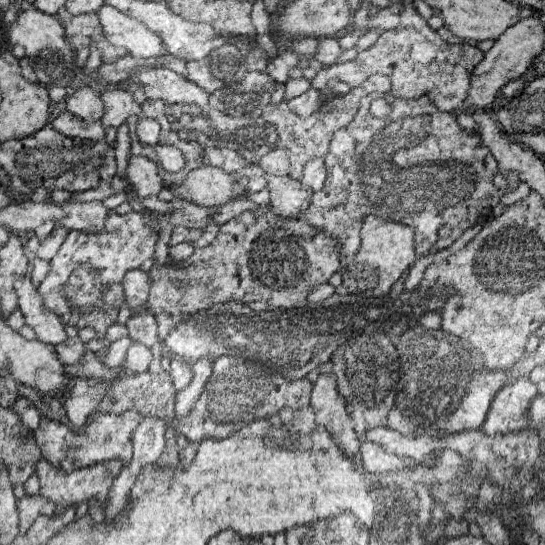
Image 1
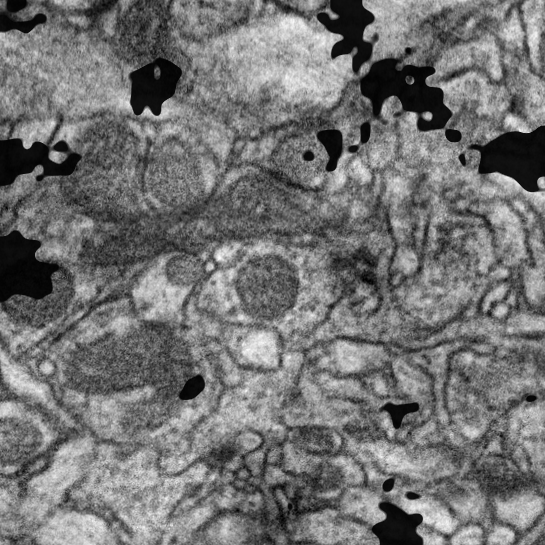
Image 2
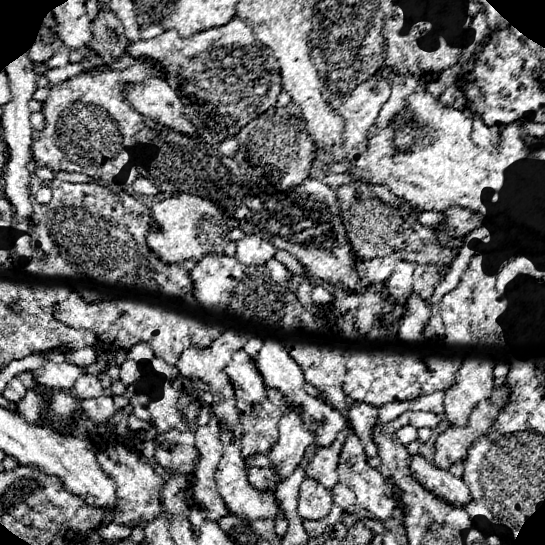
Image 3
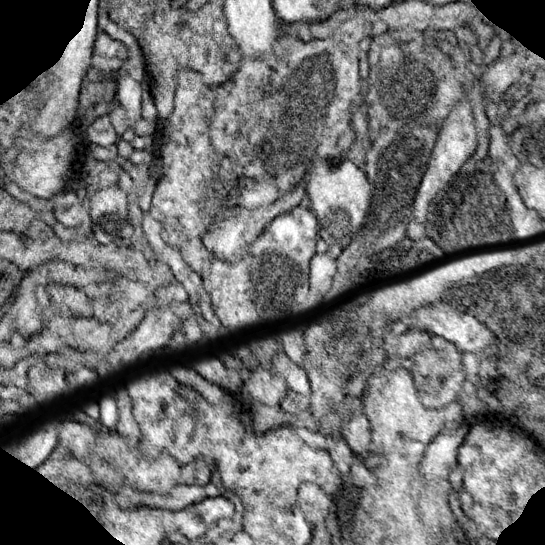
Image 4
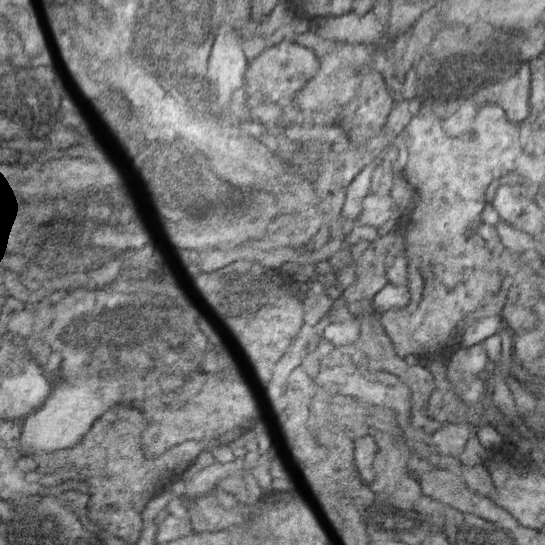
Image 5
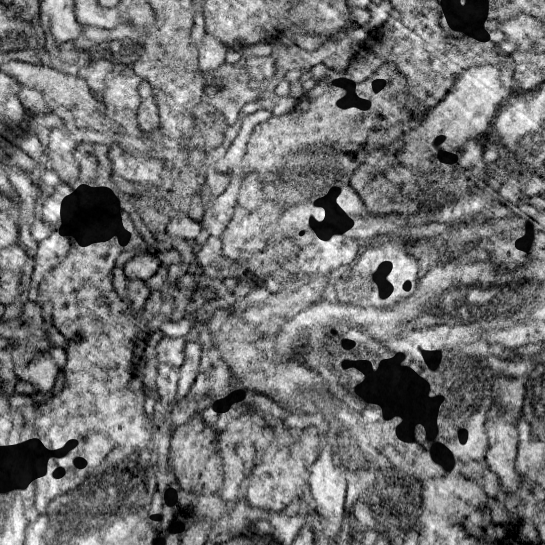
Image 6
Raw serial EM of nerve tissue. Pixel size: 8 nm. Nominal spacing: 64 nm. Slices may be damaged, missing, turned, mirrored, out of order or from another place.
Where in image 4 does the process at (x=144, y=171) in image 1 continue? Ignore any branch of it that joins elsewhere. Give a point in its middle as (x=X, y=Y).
(x=91, y=334)

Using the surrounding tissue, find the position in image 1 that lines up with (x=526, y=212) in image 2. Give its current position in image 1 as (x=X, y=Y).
(x=17, y=326)

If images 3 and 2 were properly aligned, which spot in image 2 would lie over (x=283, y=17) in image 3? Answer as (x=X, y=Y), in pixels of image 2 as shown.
(x=96, y=77)

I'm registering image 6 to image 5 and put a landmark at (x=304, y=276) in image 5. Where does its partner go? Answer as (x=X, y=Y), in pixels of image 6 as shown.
(x=226, y=283)

